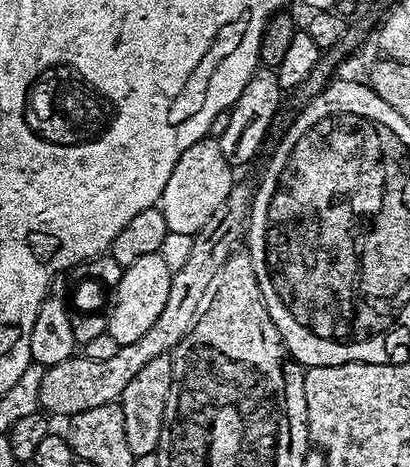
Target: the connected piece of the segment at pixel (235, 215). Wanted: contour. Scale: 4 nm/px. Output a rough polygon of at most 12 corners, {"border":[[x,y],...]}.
{"border":[[252,186],[193,236],[155,325],[104,361],[45,368],[50,416],[116,403],[131,377],[172,352],[247,231]]}

